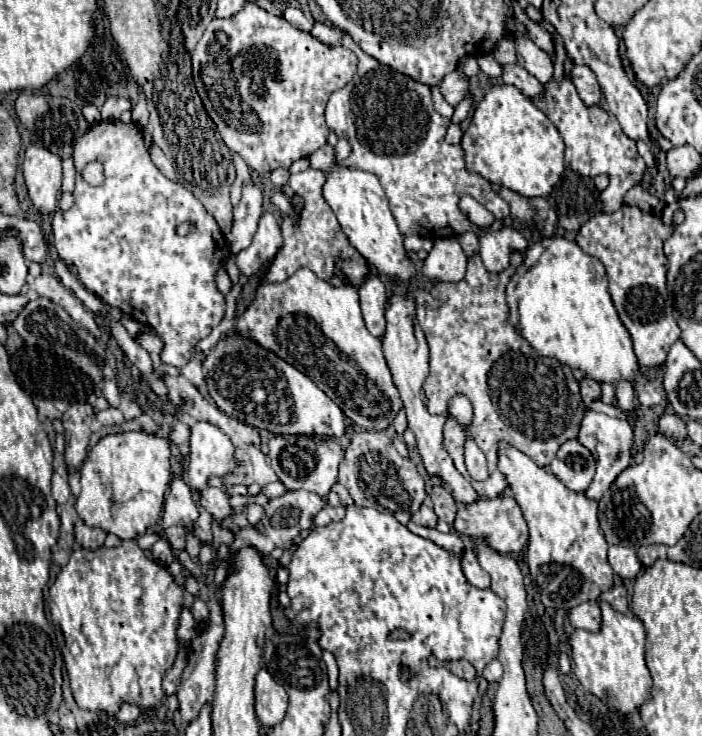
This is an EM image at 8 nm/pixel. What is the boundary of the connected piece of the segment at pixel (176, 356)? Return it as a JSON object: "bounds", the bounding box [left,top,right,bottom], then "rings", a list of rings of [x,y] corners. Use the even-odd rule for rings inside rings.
{"bounds":[53,121,227,367],"rings":[[[101,121],[93,127],[89,127],[89,131],[77,141],[75,149],[73,149],[73,161],[75,161],[75,169],[77,169],[77,183],[75,183],[75,189],[73,189],[73,197],[75,197],[75,203],[69,211],[57,211],[55,217],[53,217],[53,237],[55,237],[55,249],[59,253],[59,257],[69,263],[69,265],[75,265],[77,267],[77,273],[79,273],[79,279],[83,281],[83,285],[95,293],[103,303],[111,305],[111,307],[119,307],[125,315],[133,317],[135,321],[139,323],[145,323],[149,327],[153,327],[153,331],[161,337],[163,341],[163,351],[161,351],[161,361],[165,365],[173,365],[173,367],[183,367],[191,355],[193,355],[193,349],[195,345],[205,339],[213,327],[217,327],[225,315],[225,297],[215,289],[215,273],[217,273],[217,267],[219,263],[227,257],[227,247],[225,247],[225,241],[223,241],[223,235],[213,219],[213,215],[209,215],[205,211],[205,207],[201,205],[201,201],[197,201],[197,197],[193,197],[193,193],[189,193],[189,189],[185,189],[181,183],[175,183],[171,179],[167,179],[151,161],[149,157],[149,149],[145,145],[145,139],[141,135],[141,131],[137,129],[135,123],[121,123],[121,121]],[[89,161],[101,161],[103,167],[105,167],[105,183],[101,187],[91,187],[83,177],[81,177],[81,169],[89,163]],[[189,221],[195,229],[189,233],[189,235],[177,235],[177,227],[181,223]]]}

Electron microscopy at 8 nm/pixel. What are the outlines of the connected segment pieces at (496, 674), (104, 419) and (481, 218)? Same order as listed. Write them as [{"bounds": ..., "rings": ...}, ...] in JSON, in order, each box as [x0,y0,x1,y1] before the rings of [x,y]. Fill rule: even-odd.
[{"bounds":[483,659,503,683],"rings":[[[493,659],[491,663],[487,663],[487,667],[485,667],[485,671],[483,671],[483,677],[485,677],[489,683],[493,683],[493,681],[499,681],[499,679],[501,679],[501,673],[503,673],[501,663],[499,663],[497,659]]]},{"bounds":[97,407,125,425],"rings":[[[109,407],[109,409],[97,413],[97,421],[99,421],[101,425],[121,425],[125,419],[123,419],[123,413],[121,413],[119,409]]]},{"bounds":[461,197,495,227],"rings":[[[463,197],[461,199],[461,209],[463,213],[469,215],[469,219],[475,223],[475,225],[481,225],[481,227],[489,227],[495,219],[493,215],[477,201],[473,201],[473,197]]]}]

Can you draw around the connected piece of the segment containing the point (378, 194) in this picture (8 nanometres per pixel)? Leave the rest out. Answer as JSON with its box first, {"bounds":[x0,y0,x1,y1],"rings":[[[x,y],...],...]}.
{"bounds":[309,145,415,285],"rings":[[[323,145],[321,149],[317,149],[309,157],[309,161],[313,169],[325,169],[329,173],[323,187],[323,197],[333,209],[349,243],[367,259],[369,265],[377,269],[381,277],[389,277],[397,285],[409,281],[415,275],[415,265],[407,257],[407,251],[403,247],[403,235],[397,229],[397,223],[389,211],[389,201],[379,179],[369,171],[339,167],[331,145]]]}

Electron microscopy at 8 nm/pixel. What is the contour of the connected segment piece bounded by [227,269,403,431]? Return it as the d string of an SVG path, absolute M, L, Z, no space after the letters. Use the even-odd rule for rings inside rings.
M299 269L283 283L261 285L255 293L255 301L237 319L235 327L227 335L251 339L305 373L321 391L325 391L325 395L329 395L343 409L343 413L355 425L363 427L365 431L385 431L403 407L381 349L381 339L373 337L367 331L359 309L359 293L347 283L343 283L341 287L333 287L309 269Z

